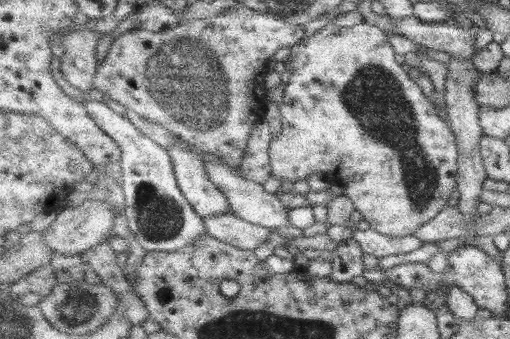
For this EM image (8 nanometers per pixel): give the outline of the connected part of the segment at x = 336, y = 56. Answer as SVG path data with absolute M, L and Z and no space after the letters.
M365 22L350 27L341 27L329 23L312 35L304 37L292 47L288 61L285 63L290 70L290 77L288 83L285 84L282 102L279 105L282 116L282 130L280 136L275 137L271 142L270 147L270 163L275 178L295 183L303 181L310 174L318 172L333 174L335 178L339 178L339 185L345 185L345 196L353 200L356 210L362 214L365 221L368 221L370 228L378 230L381 234L397 238L413 235L420 226L432 221L448 206L447 202L449 202L451 194L458 190L458 159L460 153L457 139L453 129L449 128L439 118L433 104L421 92L419 84L409 78L407 67L395 60L394 46L383 29Z

